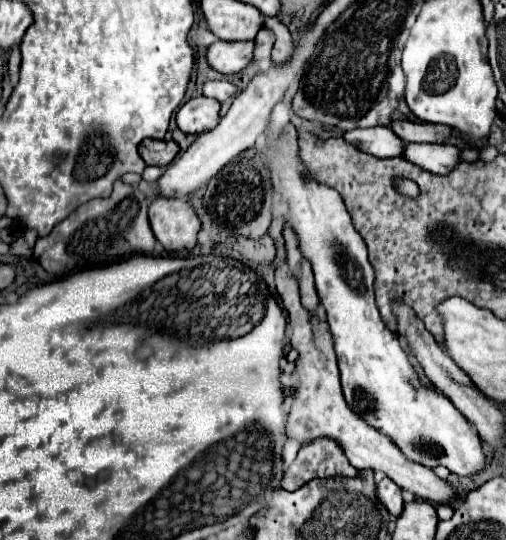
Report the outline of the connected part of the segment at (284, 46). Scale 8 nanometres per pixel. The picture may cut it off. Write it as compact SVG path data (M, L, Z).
M264 16L264 28L268 28L276 36L274 50L272 50L272 60L276 64L284 64L294 52L290 30L280 22L280 18L270 18L270 16Z

